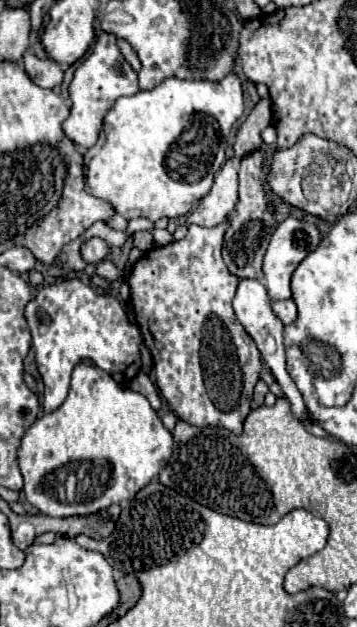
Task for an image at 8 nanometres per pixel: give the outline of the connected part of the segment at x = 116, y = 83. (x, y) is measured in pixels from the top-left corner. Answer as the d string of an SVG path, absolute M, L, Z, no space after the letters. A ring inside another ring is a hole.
M99 32L95 46L93 46L93 52L77 68L73 82L69 86L69 96L71 96L73 106L71 106L71 114L63 122L63 132L81 150L89 150L97 142L105 112L109 112L109 108L113 108L113 104L121 96L131 96L131 94L137 94L137 92L139 92L137 74L121 56L121 52L115 44L115 36L107 34L107 32Z

